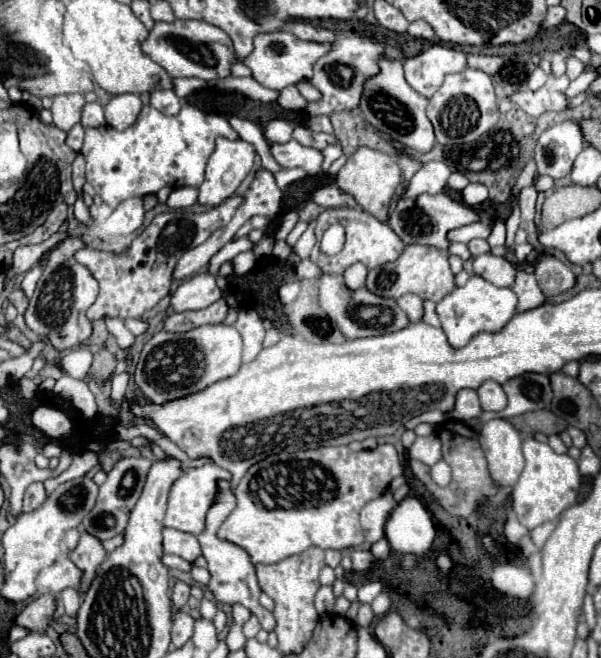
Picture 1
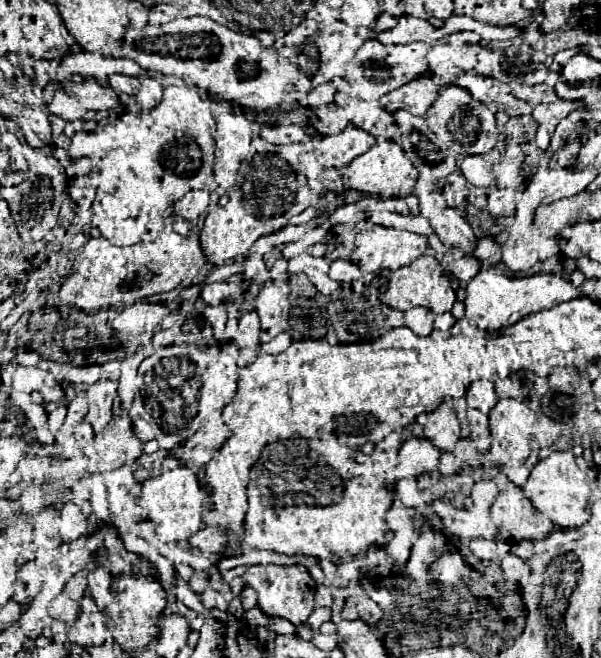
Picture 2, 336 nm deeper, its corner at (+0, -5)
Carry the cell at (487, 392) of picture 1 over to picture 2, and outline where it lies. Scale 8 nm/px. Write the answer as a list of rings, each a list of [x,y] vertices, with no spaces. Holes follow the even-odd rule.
[[[474,381],[468,389],[466,389],[466,401],[470,407],[480,409],[484,413],[490,413],[490,409],[496,405],[498,397],[494,393],[494,387],[490,381]]]

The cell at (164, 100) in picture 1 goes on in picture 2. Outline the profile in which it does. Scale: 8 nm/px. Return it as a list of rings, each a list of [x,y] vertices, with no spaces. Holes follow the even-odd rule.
[[[148,77],[148,79],[142,79],[142,87],[140,87],[136,99],[144,107],[154,107],[162,101],[162,91],[164,91],[164,85],[160,81]]]

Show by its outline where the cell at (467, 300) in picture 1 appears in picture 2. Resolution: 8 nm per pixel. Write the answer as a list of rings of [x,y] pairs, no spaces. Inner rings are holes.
[[[480,271],[472,279],[466,281],[464,287],[464,319],[470,325],[476,325],[484,331],[500,329],[502,325],[514,323],[522,319],[528,313],[552,307],[560,301],[572,299],[576,295],[576,289],[570,285],[568,279],[558,275],[528,275],[528,277],[510,277],[506,273],[492,273],[492,271]]]

